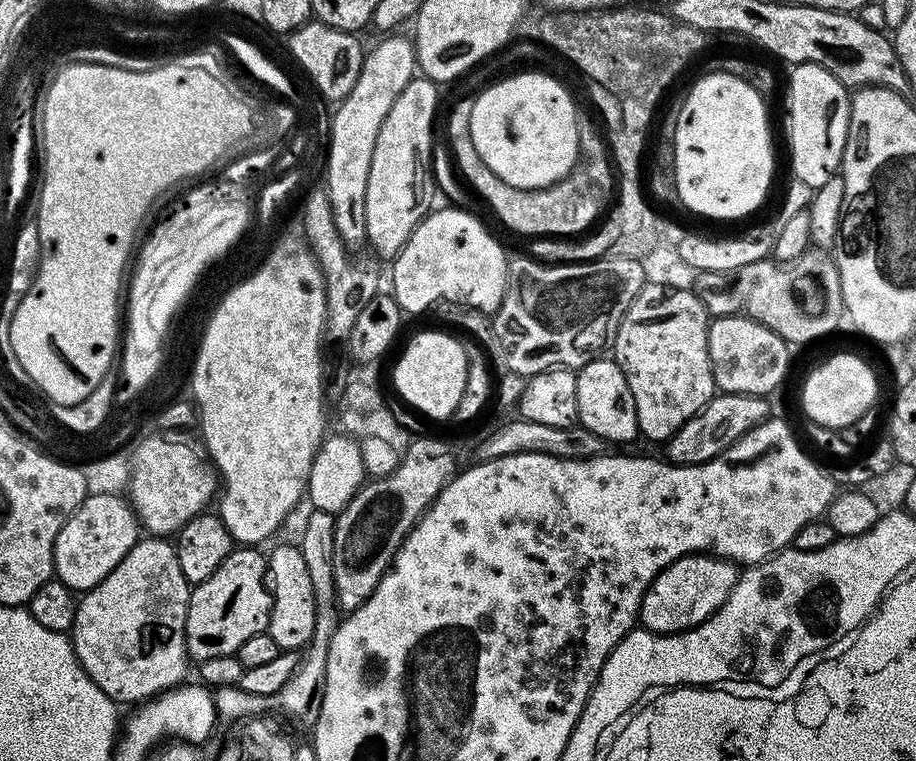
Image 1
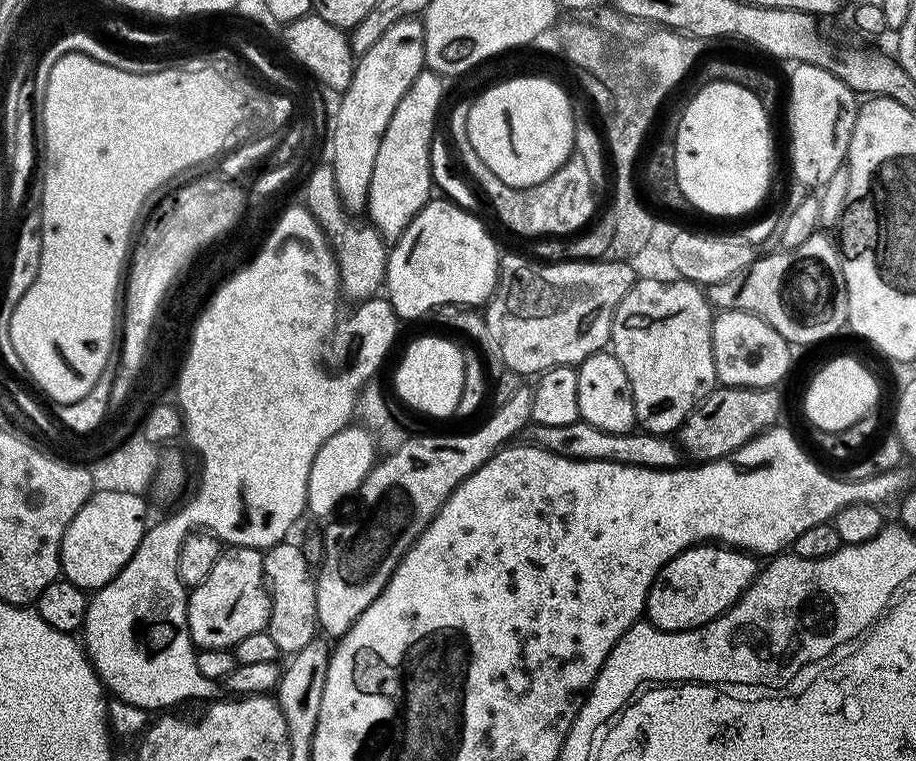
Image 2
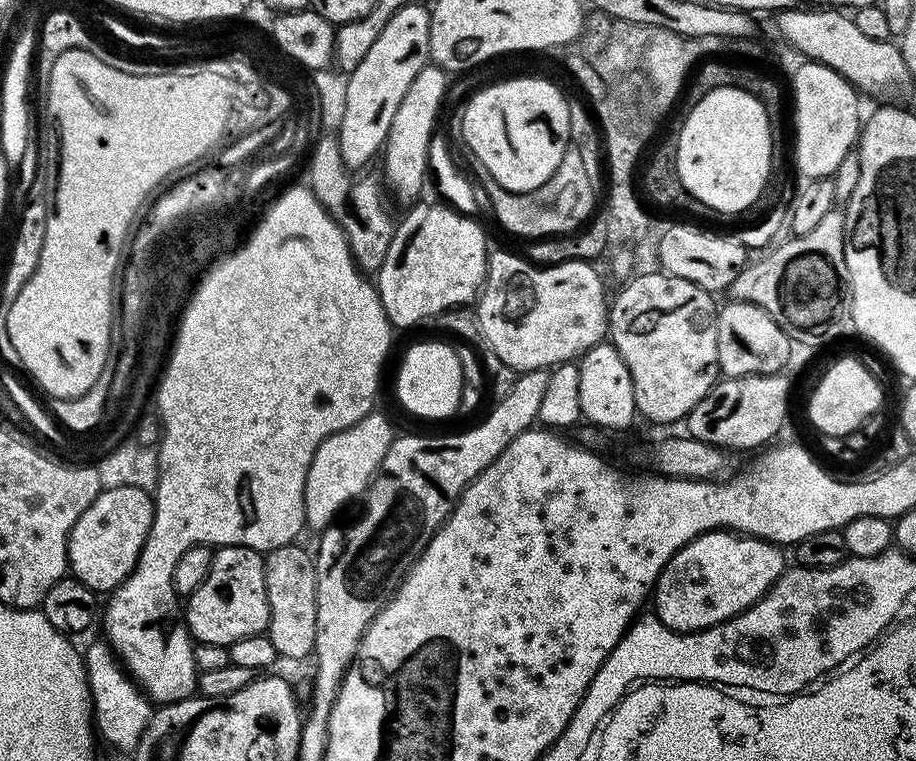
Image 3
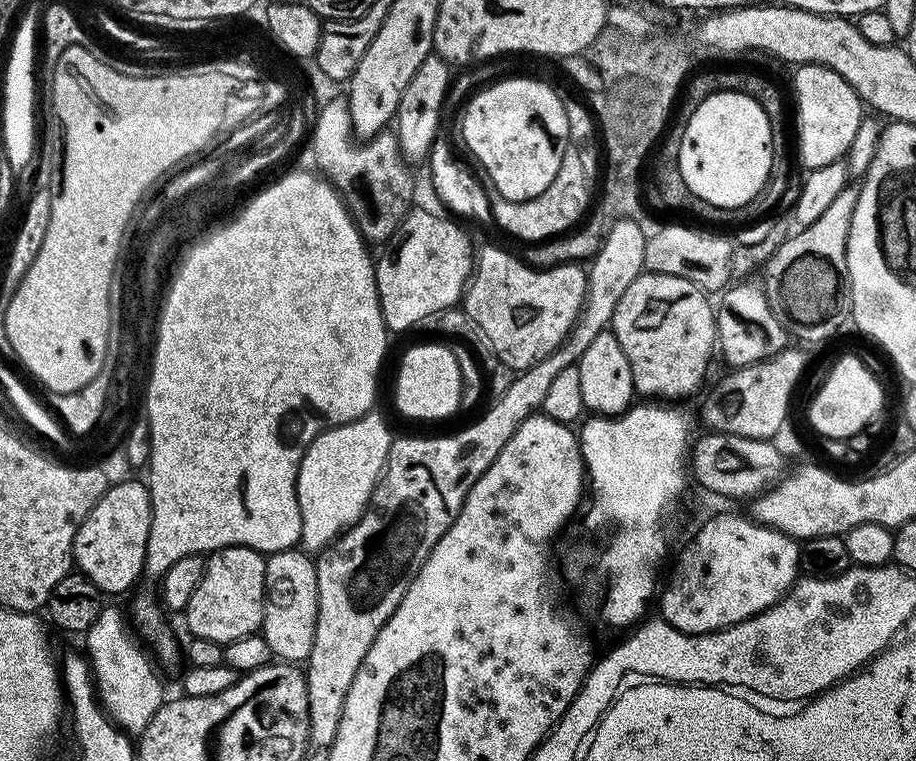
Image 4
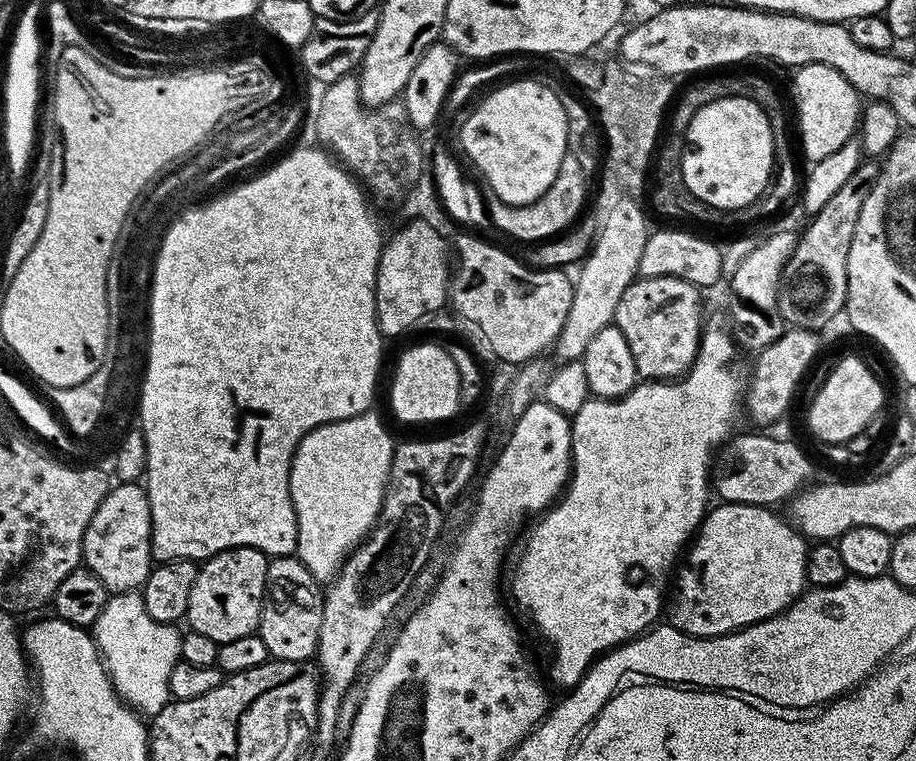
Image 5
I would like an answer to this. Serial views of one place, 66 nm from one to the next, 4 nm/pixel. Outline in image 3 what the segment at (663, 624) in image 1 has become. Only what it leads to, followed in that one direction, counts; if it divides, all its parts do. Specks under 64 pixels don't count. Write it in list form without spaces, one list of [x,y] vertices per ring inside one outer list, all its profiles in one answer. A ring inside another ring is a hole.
[[[717,530],[702,534],[678,550],[660,571],[650,596],[650,604],[656,607],[653,608],[654,615],[675,632],[703,632],[705,628],[712,628],[724,620],[734,618],[762,599],[774,586],[776,579],[785,572],[784,552],[781,545],[760,540],[757,536],[742,536],[739,532]]]

